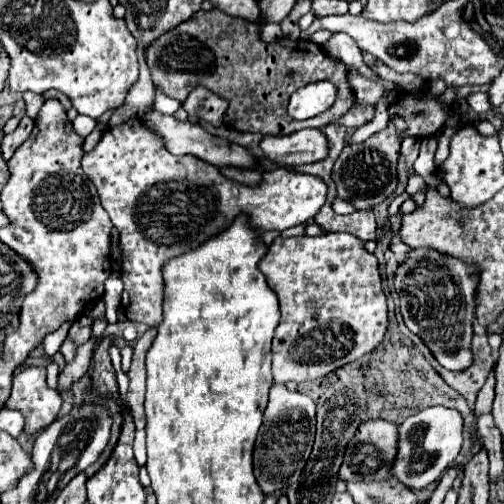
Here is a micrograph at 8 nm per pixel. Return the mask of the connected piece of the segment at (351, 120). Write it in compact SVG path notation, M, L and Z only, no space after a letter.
M354 101L354 105L352 105L352 109L344 115L344 117L340 117L340 125L344 125L344 127L360 127L360 125L364 125L366 121L370 121L374 117L374 107L358 107L356 105L356 101Z

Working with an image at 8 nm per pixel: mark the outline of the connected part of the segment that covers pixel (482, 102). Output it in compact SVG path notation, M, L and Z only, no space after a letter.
M472 93L472 95L468 97L468 103L470 103L470 107L472 107L476 113L490 111L490 101L488 101L488 95L486 95L486 93Z

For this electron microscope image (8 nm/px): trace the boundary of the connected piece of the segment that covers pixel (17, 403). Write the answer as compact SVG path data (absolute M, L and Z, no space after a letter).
M26 367L12 381L12 393L4 403L6 409L16 409L24 417L24 433L36 435L48 427L58 411L62 399L56 389L48 389L44 367Z

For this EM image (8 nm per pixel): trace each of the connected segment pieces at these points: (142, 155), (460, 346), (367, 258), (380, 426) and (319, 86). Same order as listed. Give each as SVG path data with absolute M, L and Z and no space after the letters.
M134 117L124 121L122 125L108 127L98 141L98 145L82 157L81 166L88 179L96 185L102 207L108 211L112 225L120 231L120 249L122 249L122 309L130 321L146 323L148 327L156 327L162 319L162 295L164 283L160 275L160 267L166 259L178 257L186 251L192 251L202 241L206 241L212 233L220 233L226 229L238 213L246 213L250 223L258 231L284 231L288 227L306 223L312 219L326 201L328 185L320 181L320 177L312 177L308 173L288 171L284 167L274 171L264 171L262 183L258 187L246 187L236 181L222 177L218 167L200 161L198 157L176 157L164 149L164 143L158 141L158 133L146 129L146 125Z
M412 249L396 271L394 289L398 291L400 311L408 329L420 335L438 363L450 371L462 371L472 363L470 341L476 287L478 269L466 267L460 259L442 255L434 249Z
M322 233L316 237L276 237L260 261L260 269L268 285L276 291L280 301L280 323L272 341L272 375L276 383L304 383L320 379L334 369L352 363L374 351L388 331L388 305L382 289L378 259L366 251L364 241L352 233Z
M376 419L362 423L348 443L344 453L344 463L340 467L340 477L344 481L386 481L392 477L392 461L396 459L396 445L398 445L398 427L394 423Z
M316 81L300 87L292 93L288 103L288 115L292 119L308 119L326 111L336 99L336 87L330 81Z

